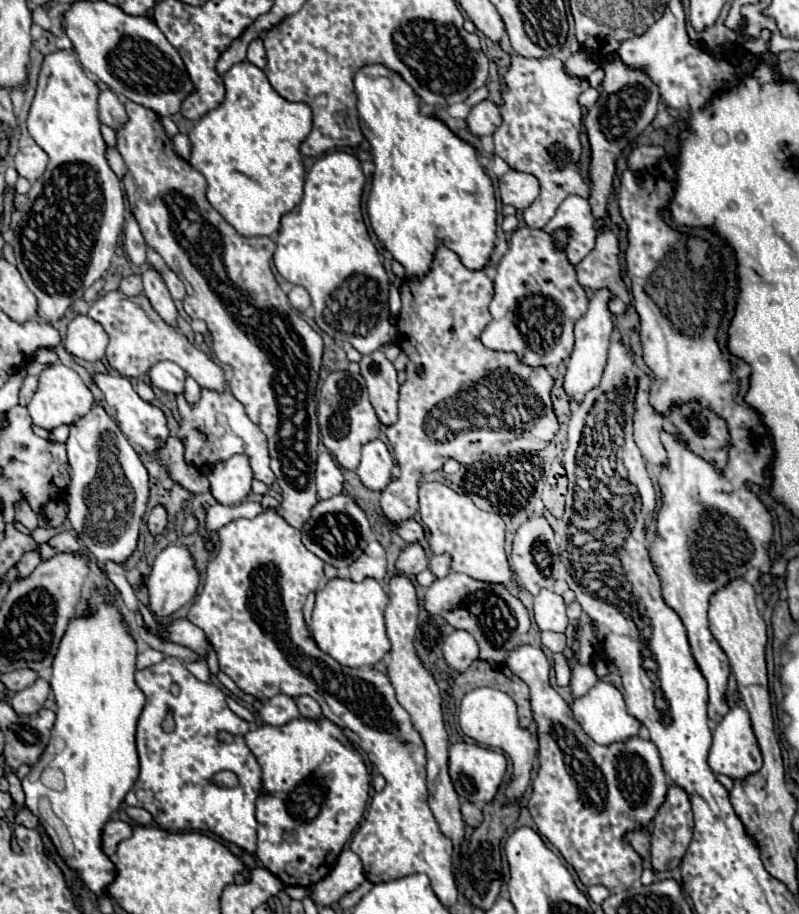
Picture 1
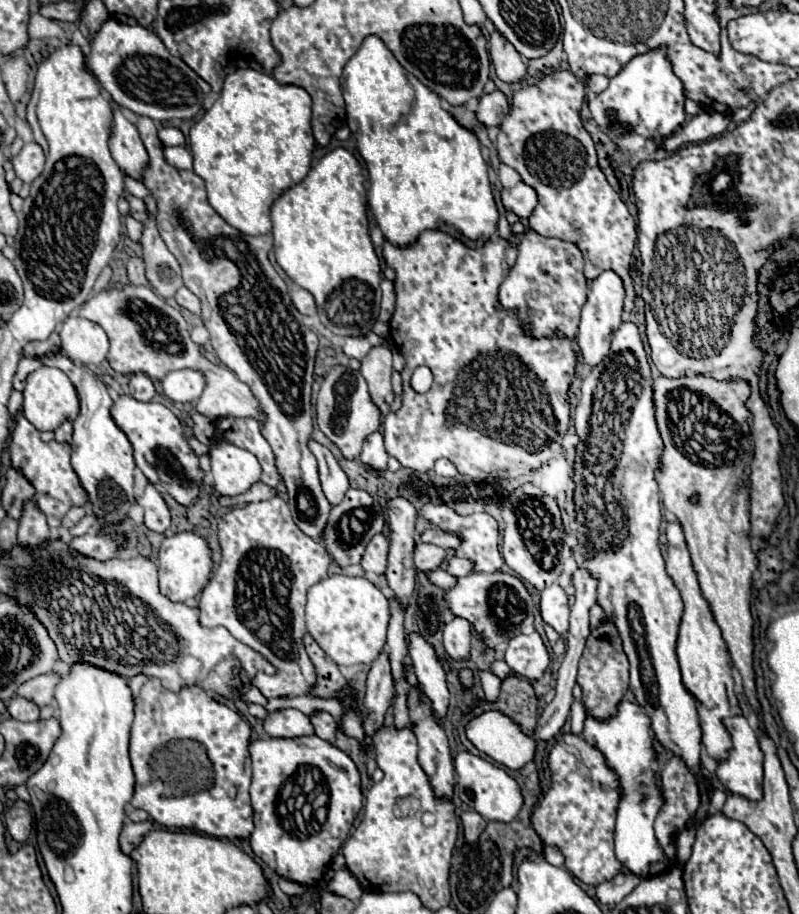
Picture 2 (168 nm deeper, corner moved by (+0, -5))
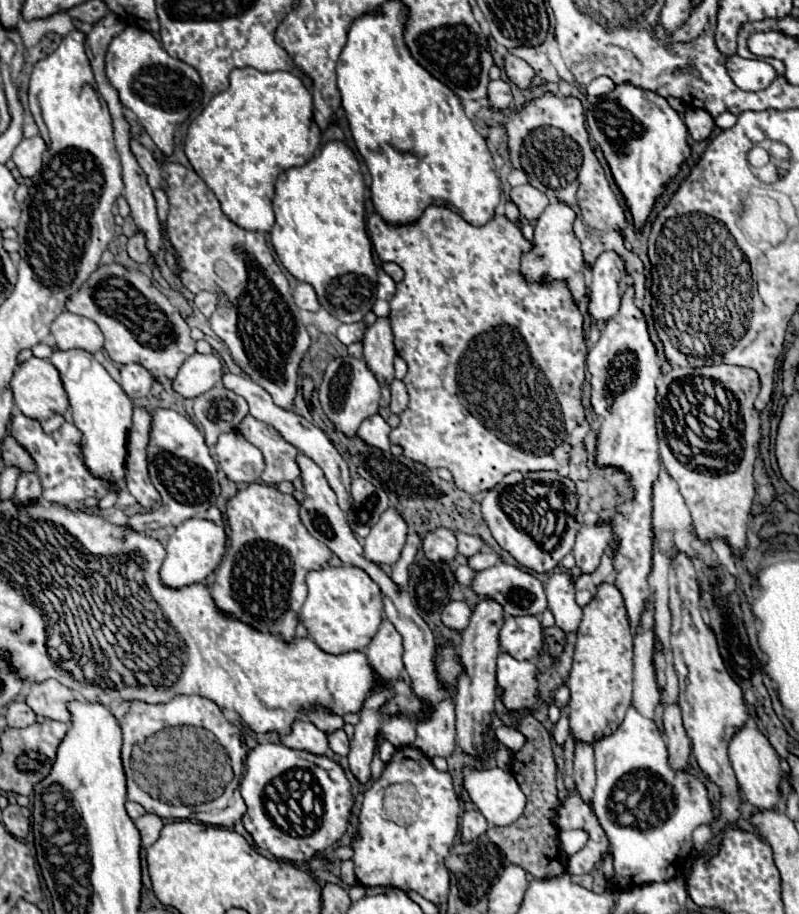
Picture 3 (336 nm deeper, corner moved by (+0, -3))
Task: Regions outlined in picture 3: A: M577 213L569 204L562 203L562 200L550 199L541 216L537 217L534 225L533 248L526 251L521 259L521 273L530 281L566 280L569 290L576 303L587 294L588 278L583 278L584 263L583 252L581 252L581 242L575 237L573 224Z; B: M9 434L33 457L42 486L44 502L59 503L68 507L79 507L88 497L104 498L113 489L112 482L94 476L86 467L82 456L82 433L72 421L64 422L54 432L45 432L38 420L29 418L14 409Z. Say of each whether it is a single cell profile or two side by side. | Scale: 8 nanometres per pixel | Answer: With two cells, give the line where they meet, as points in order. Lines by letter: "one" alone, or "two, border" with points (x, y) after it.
A: one
B: one

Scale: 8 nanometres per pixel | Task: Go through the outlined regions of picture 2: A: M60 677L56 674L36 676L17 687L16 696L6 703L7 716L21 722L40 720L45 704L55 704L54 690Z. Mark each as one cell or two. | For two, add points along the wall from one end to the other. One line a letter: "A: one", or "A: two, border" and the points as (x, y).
A: two, border (16, 695), (27, 697), (34, 701), (41, 709)

